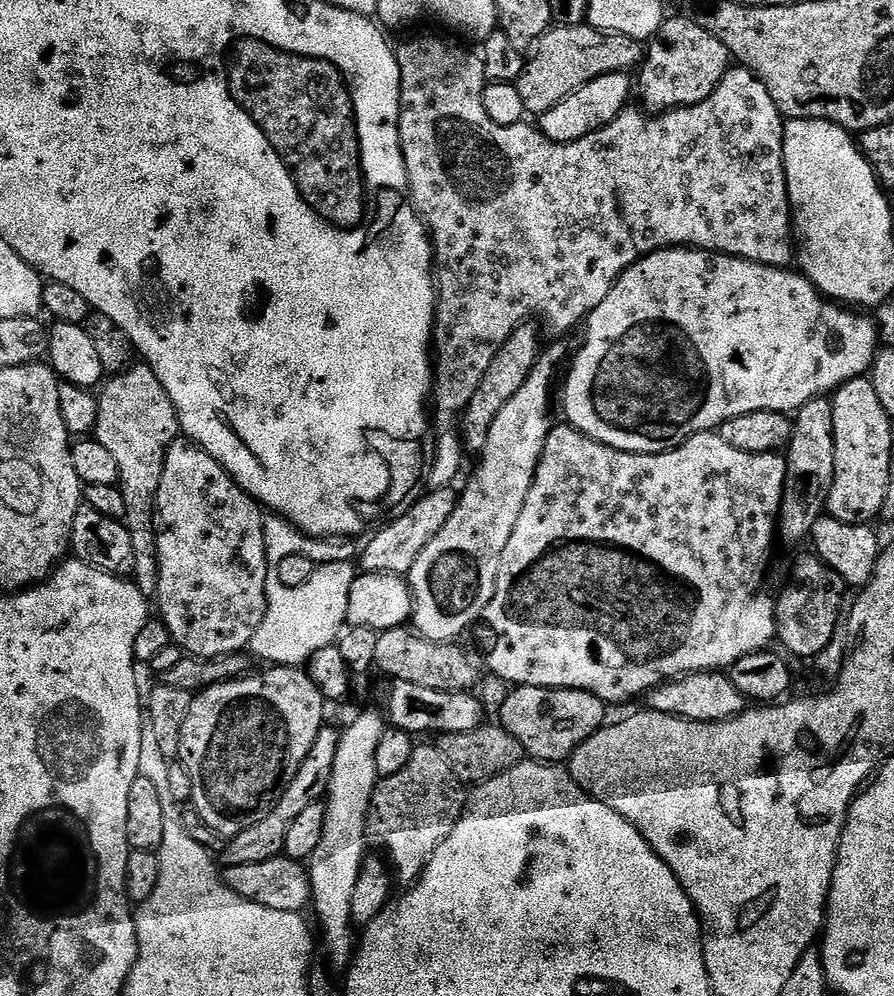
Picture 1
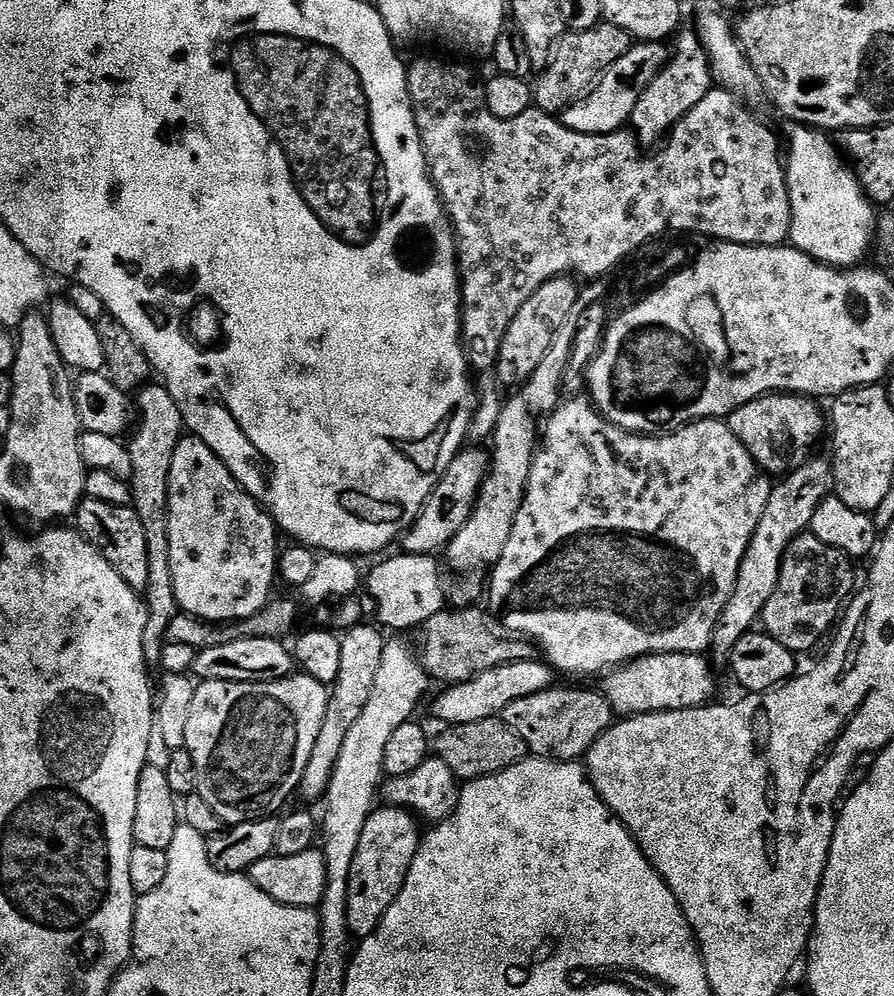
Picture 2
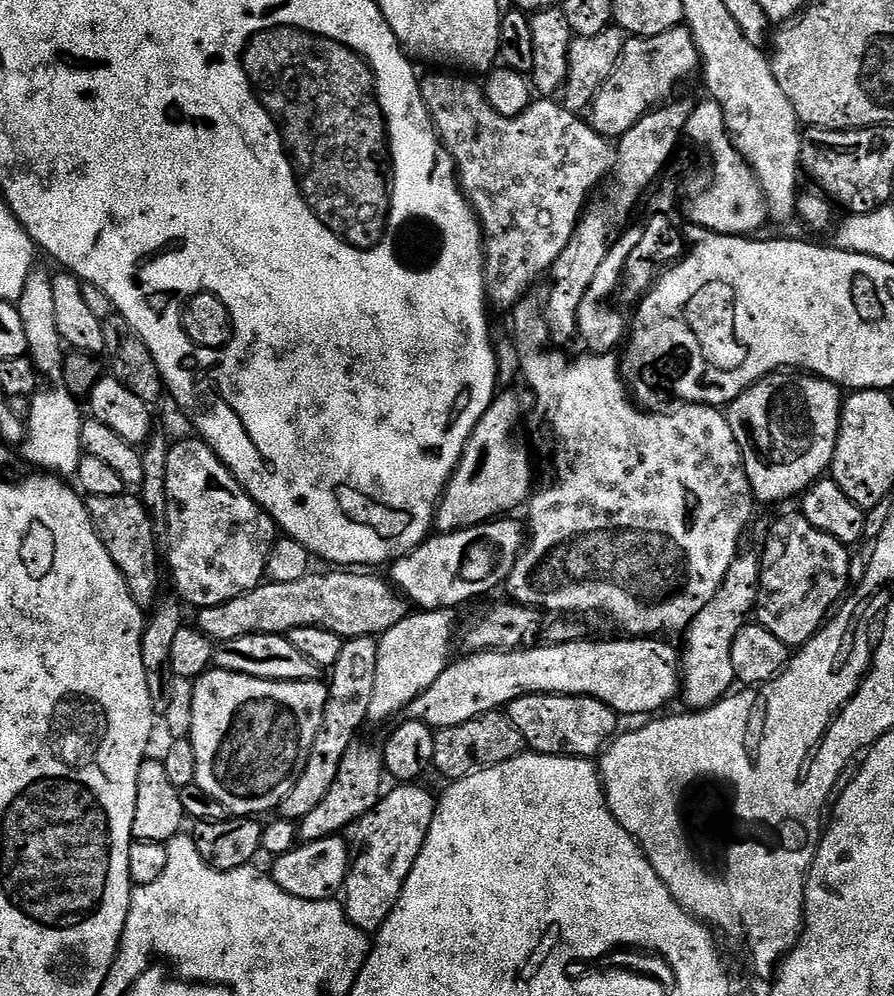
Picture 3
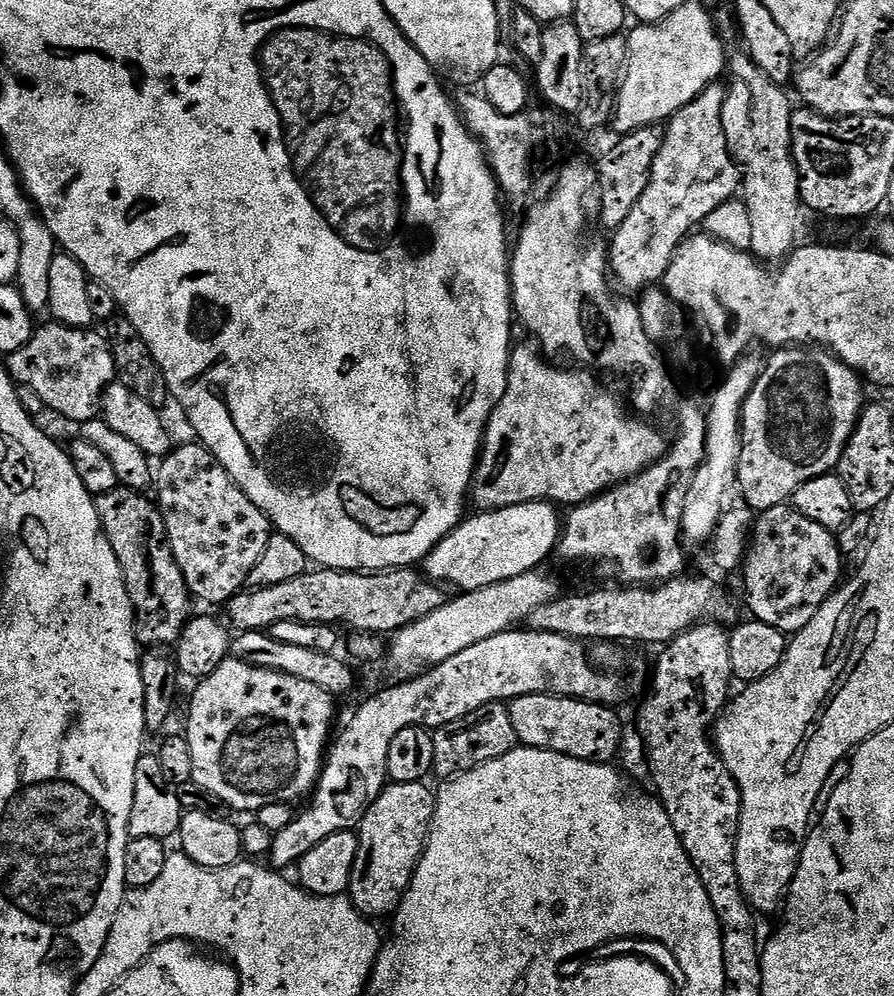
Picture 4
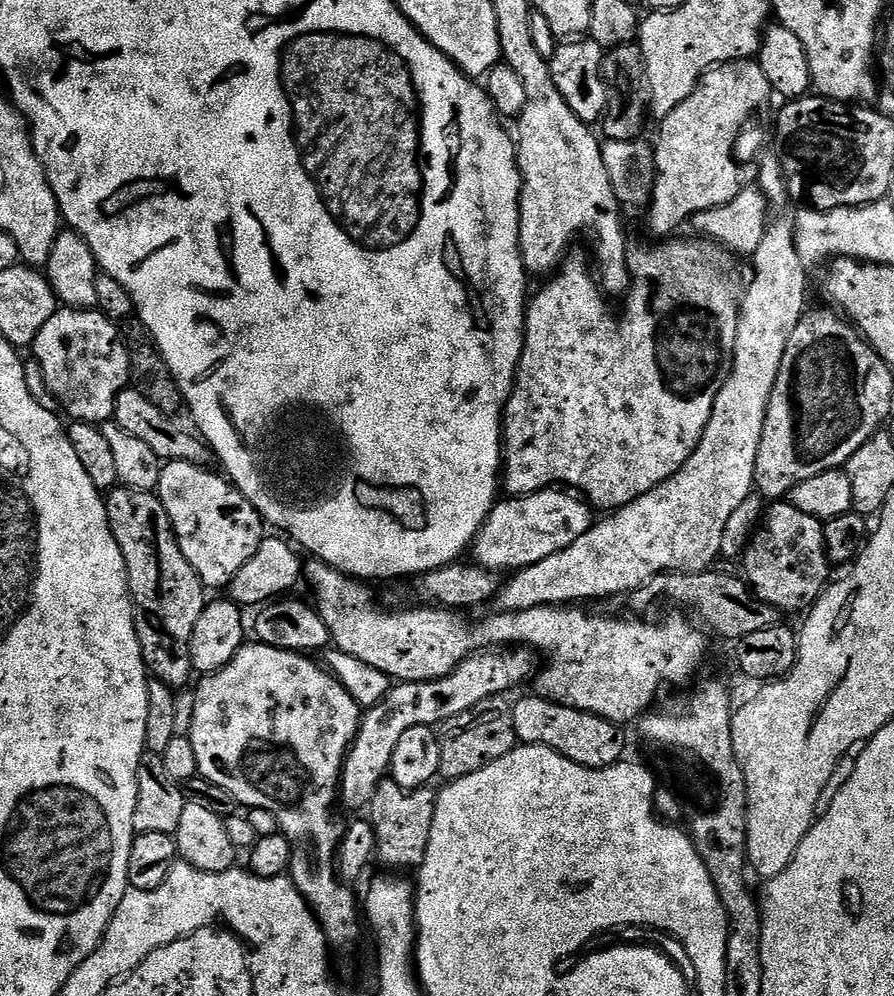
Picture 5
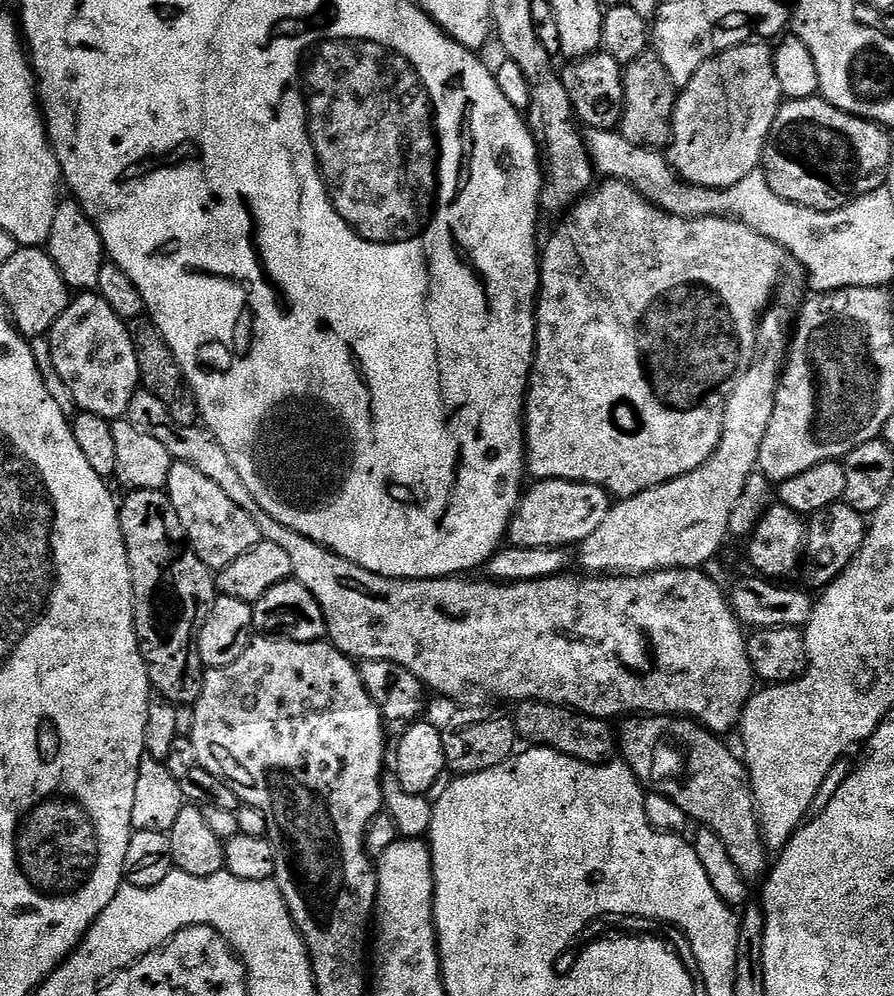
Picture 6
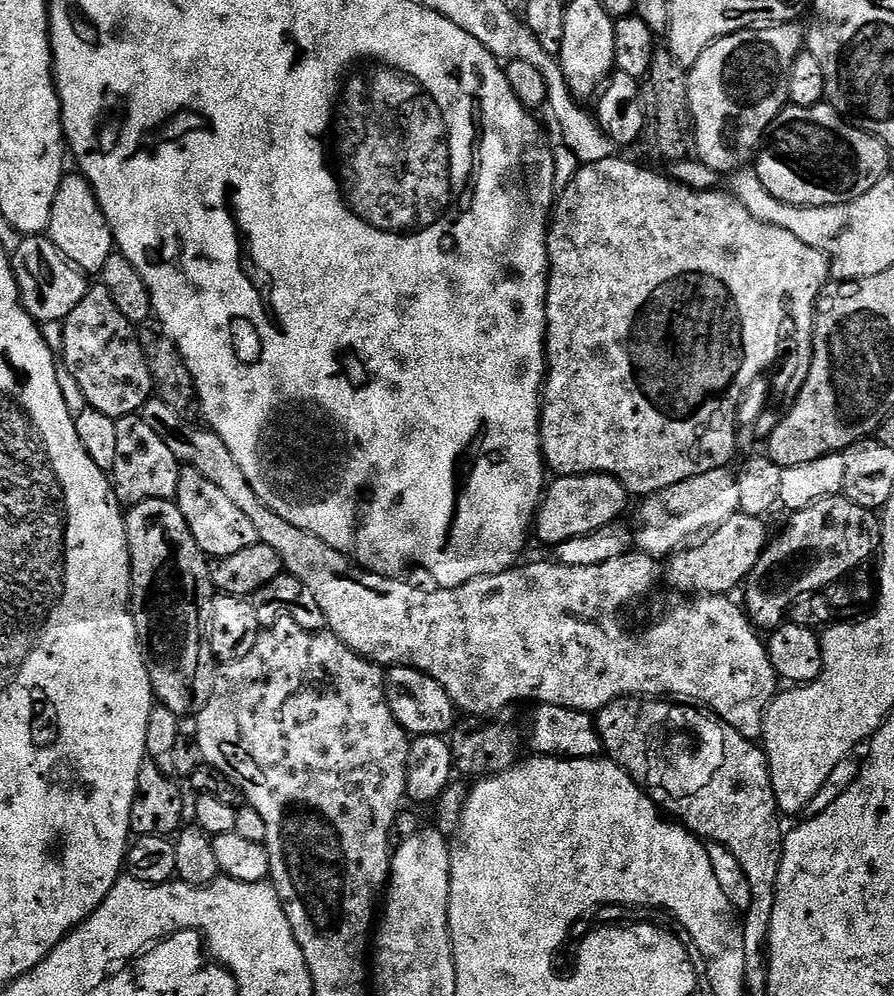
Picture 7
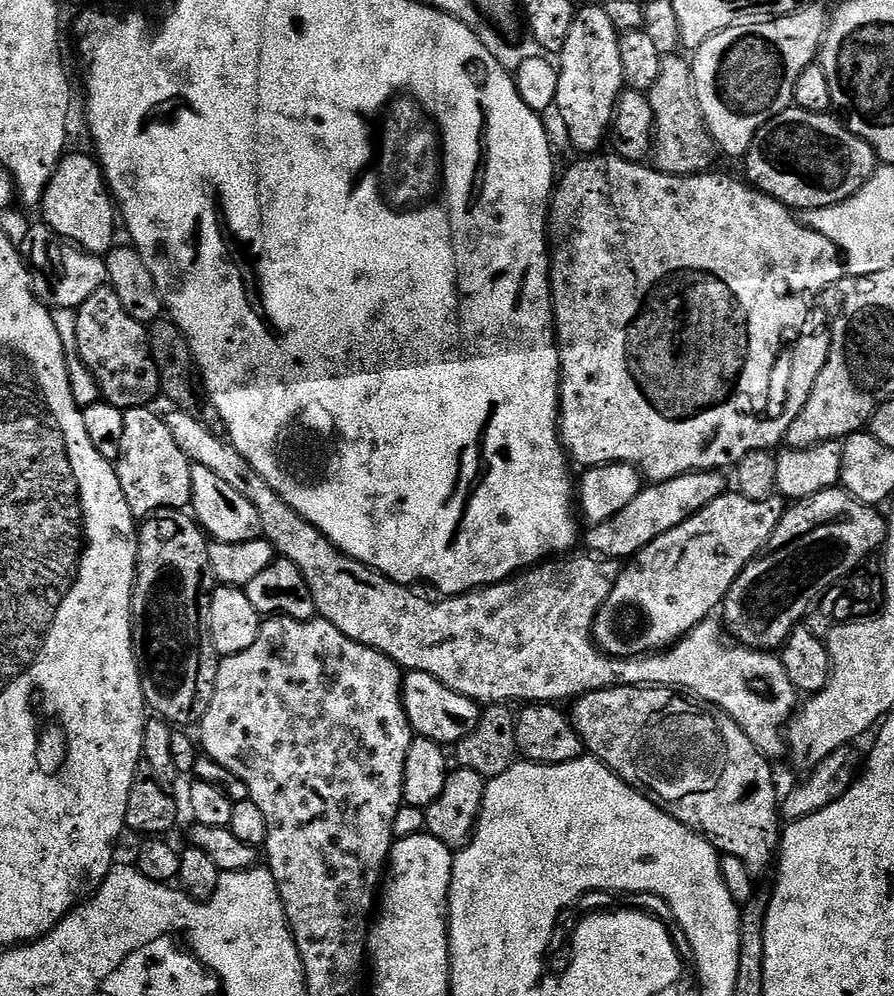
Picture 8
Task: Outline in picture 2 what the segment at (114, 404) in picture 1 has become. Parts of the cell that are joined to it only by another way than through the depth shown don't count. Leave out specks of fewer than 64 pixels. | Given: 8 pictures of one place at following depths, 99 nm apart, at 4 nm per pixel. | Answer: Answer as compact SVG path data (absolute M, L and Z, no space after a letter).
M149 382L138 393L138 419L131 433L128 453L132 459L132 503L142 526L146 530L146 550L150 554L150 582L142 593L148 609L146 630L142 634L142 654L149 666L159 665L167 638L167 627L177 616L174 582L170 574L170 534L168 533L168 491L170 490L170 462L174 462L174 450L185 435L184 419L178 410L178 402L160 382Z

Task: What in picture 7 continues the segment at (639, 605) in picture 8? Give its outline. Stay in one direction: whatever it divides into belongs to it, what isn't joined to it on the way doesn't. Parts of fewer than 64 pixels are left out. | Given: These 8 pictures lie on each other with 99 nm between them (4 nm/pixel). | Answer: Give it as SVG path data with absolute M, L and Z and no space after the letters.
M737 514L722 522L699 542L673 552L666 560L669 582L678 591L684 592L680 594L722 596L731 593L731 588L739 589L760 561L769 543L770 532L764 529L763 523L765 521L761 517Z

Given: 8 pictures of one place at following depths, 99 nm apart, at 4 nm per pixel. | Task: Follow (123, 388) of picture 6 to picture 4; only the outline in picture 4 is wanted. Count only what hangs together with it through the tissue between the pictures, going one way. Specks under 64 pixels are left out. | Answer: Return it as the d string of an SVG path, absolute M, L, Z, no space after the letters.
M47 323L41 328L39 325L33 331L30 342L26 342L22 350L7 353L8 375L20 388L34 390L42 398L44 407L49 413L57 412L58 415L73 420L73 425L79 426L88 420L97 419L101 415L100 404L104 401L104 392L117 379L116 359L112 357L109 337L99 336L92 328L71 328L65 324Z

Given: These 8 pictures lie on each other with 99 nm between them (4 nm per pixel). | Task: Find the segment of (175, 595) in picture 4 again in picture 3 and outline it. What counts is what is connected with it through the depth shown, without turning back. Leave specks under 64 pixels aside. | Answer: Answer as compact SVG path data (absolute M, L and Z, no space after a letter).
M136 494L111 496L110 498L89 496L86 503L94 530L102 542L102 546L106 546L114 566L118 566L118 570L123 574L134 602L142 610L151 609L161 595L159 592L162 552L161 549L160 552L156 549L158 529L145 510L143 499Z

